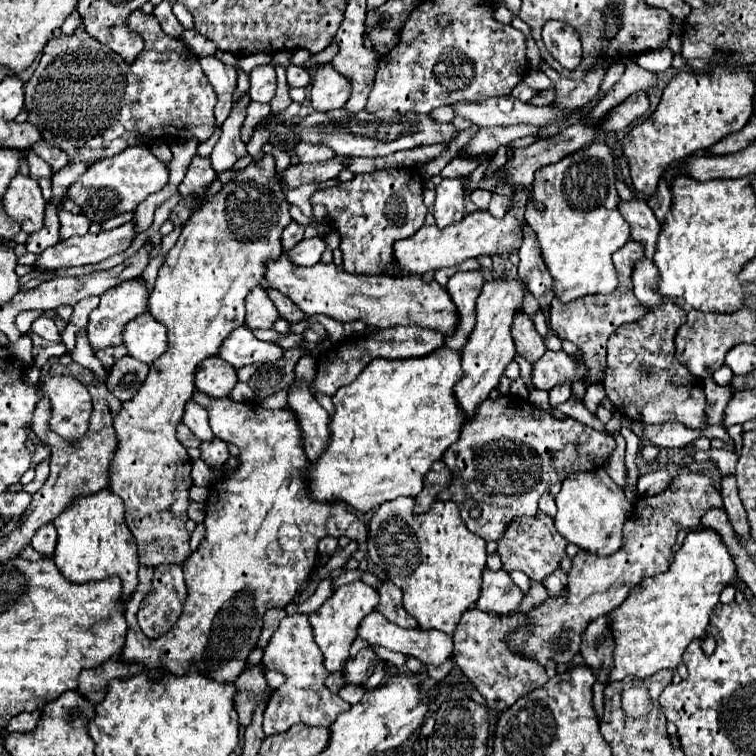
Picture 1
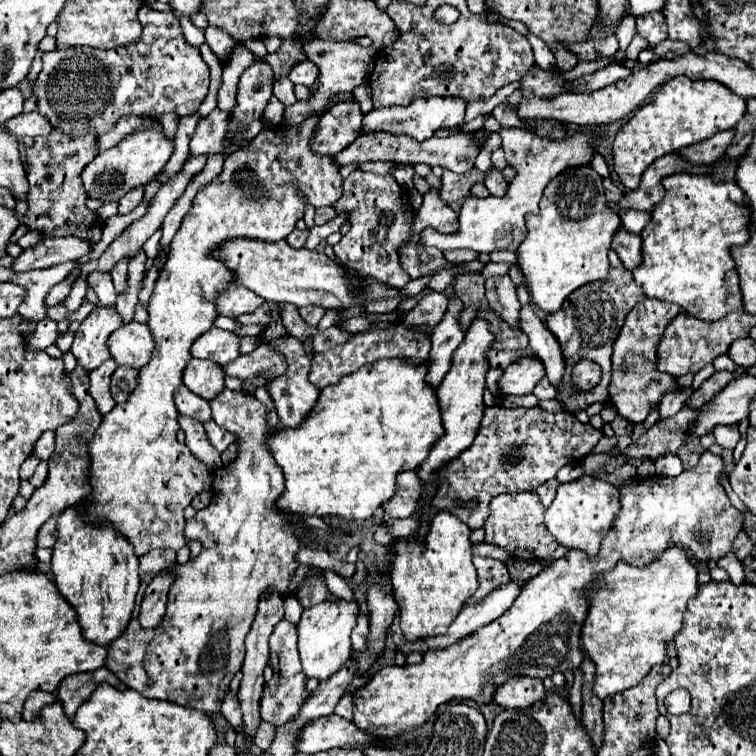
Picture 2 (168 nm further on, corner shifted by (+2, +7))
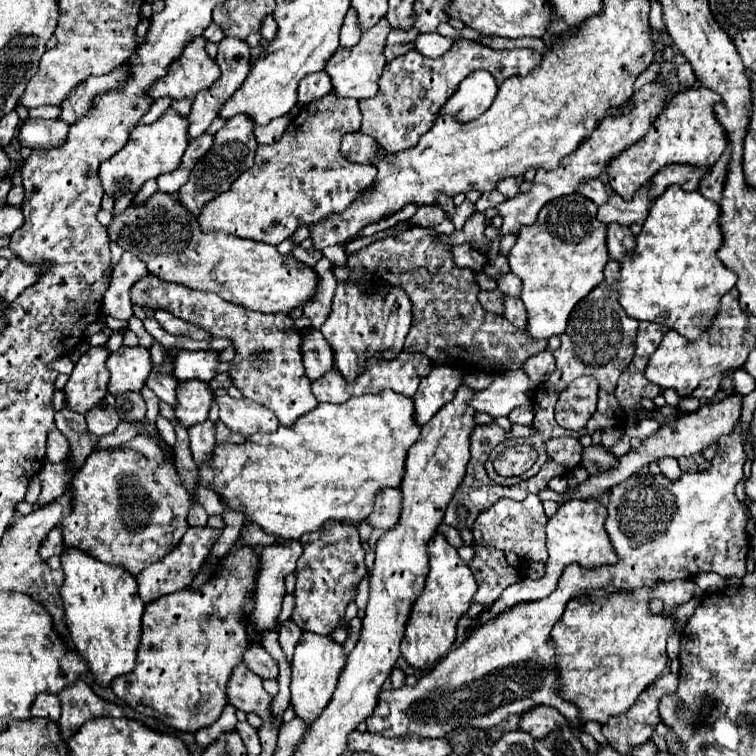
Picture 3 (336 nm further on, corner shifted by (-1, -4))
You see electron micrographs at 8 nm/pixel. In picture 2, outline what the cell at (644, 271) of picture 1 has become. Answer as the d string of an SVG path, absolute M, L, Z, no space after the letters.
M620 226L612 238L612 250L618 252L622 264L626 270L634 270L636 264L640 264L642 260L642 240L638 234L628 234L624 232L624 228Z

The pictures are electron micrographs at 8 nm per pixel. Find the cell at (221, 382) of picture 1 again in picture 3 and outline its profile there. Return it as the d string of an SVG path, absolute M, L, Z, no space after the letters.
M201 379L179 381L177 395L179 395L179 407L175 409L175 415L185 427L191 427L207 419L207 413L215 399L213 391L209 389L209 383Z

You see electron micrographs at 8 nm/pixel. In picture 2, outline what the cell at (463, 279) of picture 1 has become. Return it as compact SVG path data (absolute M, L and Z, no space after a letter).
M452 298L448 304L448 312L432 332L434 340L432 340L430 360L428 360L428 374L426 374L426 384L430 384L432 388L438 388L442 384L442 378L450 368L452 354L464 340L464 332L458 326L460 312L462 312L460 300Z

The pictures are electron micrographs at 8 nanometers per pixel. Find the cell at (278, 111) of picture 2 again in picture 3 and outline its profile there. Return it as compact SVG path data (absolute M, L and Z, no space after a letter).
M283 115L279 119L273 119L273 123L257 125L255 127L255 137L257 137L259 143L275 143L283 135L287 125L289 125L289 117Z

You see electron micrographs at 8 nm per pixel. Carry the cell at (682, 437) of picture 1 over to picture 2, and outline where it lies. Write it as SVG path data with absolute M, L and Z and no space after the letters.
M688 387L665 394L660 402L660 406L658 406L658 408L660 408L660 416L662 416L662 418L670 418L670 416L674 416L676 412L680 412L684 400L689 398L692 393L692 388Z

